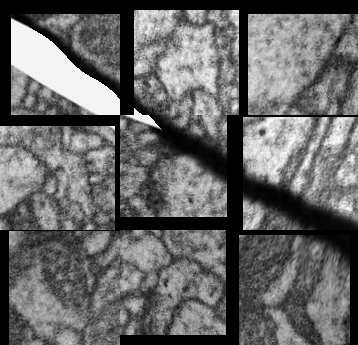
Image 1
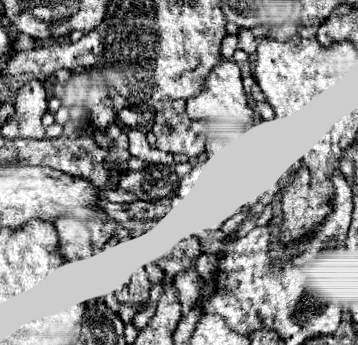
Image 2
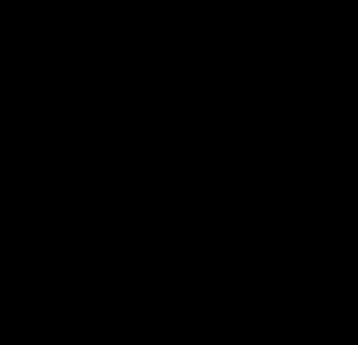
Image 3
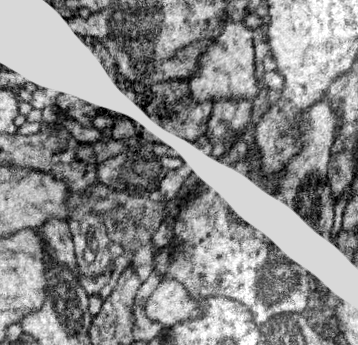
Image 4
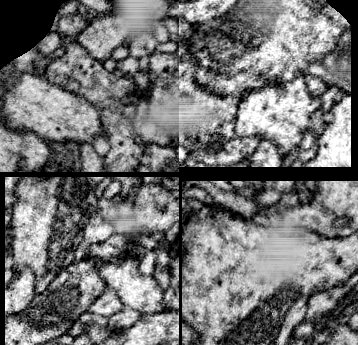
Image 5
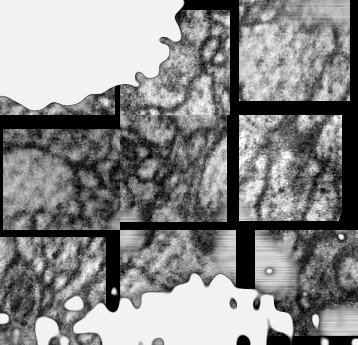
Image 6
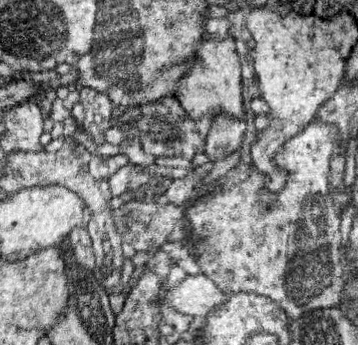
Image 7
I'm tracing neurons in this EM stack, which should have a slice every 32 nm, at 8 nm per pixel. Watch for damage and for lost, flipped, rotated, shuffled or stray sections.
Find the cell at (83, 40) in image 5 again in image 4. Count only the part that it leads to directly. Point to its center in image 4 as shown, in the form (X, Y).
(1, 107)

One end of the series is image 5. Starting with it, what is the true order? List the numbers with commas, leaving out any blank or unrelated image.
5, 1, 7, 4, 2, 6

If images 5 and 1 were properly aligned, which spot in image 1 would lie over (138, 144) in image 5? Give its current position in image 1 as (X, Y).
(77, 159)

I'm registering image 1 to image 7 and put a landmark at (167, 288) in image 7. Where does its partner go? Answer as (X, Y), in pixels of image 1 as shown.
(129, 243)

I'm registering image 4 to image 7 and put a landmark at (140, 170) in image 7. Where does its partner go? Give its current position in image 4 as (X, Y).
(137, 159)

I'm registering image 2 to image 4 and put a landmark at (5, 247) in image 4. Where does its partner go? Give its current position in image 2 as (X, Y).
(13, 235)

